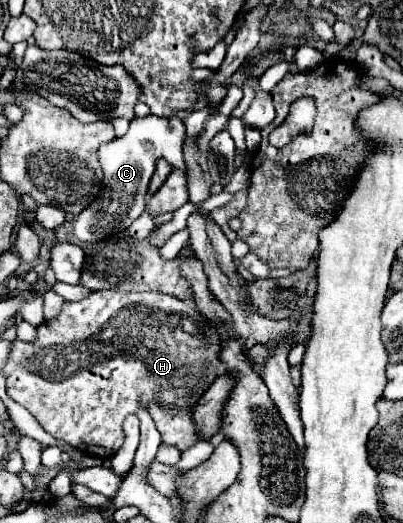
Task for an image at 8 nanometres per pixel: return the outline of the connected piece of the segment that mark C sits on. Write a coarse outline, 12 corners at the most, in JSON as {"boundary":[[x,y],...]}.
{"boundary":[[180,117],[132,119],[98,147],[106,187],[74,219],[82,243],[146,209],[156,159],[186,173]]}

